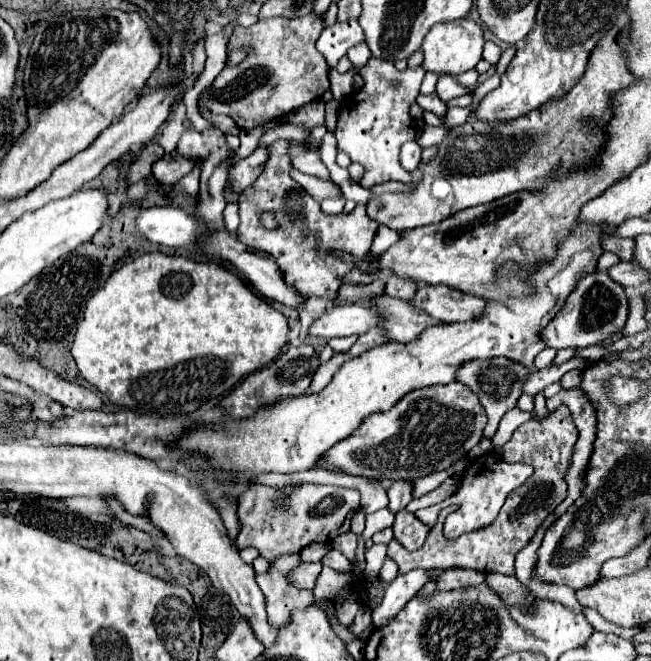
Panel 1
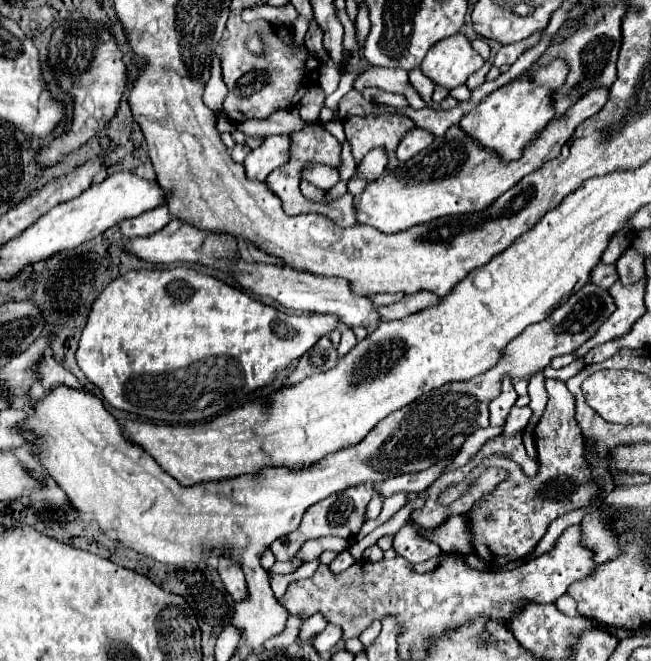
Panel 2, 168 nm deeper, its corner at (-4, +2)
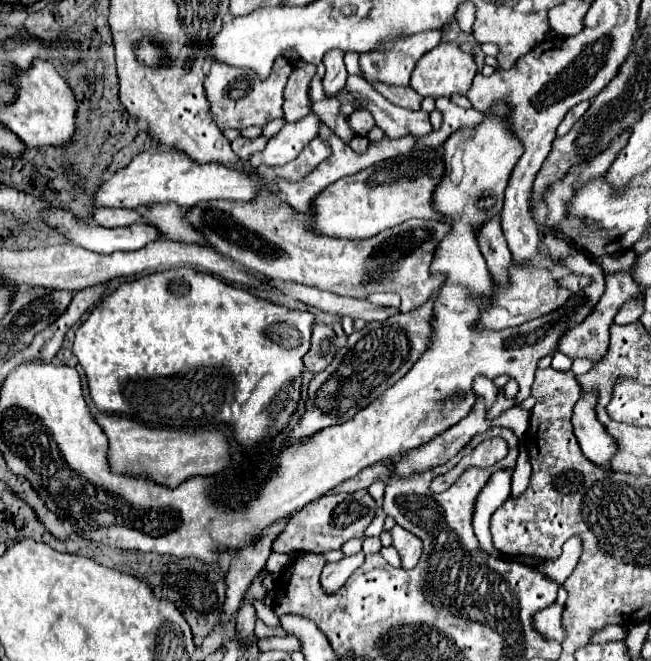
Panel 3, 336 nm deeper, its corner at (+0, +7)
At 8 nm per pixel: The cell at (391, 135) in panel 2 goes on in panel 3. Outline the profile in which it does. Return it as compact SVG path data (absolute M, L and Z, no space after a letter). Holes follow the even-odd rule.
M356 110L350 118L348 118L350 126L354 128L354 132L358 136L364 136L372 126L374 126L374 120L372 120L372 114L368 110Z

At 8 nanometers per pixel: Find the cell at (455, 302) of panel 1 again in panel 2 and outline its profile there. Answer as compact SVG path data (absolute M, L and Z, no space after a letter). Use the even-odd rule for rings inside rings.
M420 291L420 293L412 293L412 295L404 295L398 303L388 305L388 307L380 307L380 315L384 319L404 319L412 313L424 311L428 307L438 305L440 297L434 295L432 291Z

